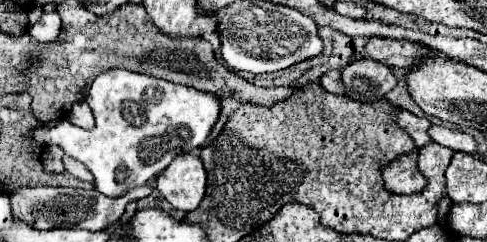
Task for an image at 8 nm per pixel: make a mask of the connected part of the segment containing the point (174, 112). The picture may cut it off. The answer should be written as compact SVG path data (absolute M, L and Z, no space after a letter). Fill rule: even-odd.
M105 70L99 74L89 88L87 104L93 116L101 116L95 120L93 130L81 130L67 120L53 120L34 130L31 141L43 147L61 146L65 154L83 162L95 176L95 188L109 198L119 198L131 188L147 184L175 156L203 148L209 130L219 118L219 98L129 70ZM131 100L135 100L133 110L127 110Z

